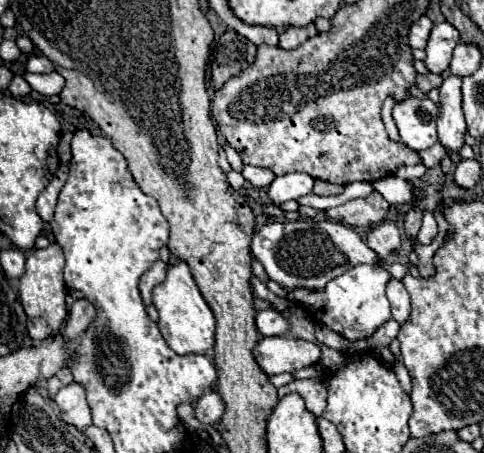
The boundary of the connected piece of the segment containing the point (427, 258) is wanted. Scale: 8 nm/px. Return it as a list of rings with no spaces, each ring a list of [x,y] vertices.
[[[438,207],[432,211],[438,225],[441,225],[441,229],[434,241],[428,245],[422,245],[418,242],[412,245],[412,251],[418,255],[418,271],[422,277],[430,277],[434,273],[434,265],[432,265],[432,255],[436,253],[436,249],[444,243],[445,235],[448,230],[448,222],[444,219],[444,216],[438,211]]]

